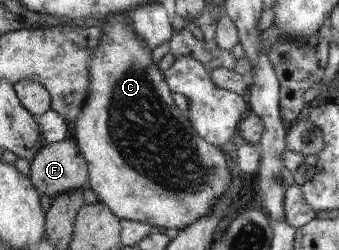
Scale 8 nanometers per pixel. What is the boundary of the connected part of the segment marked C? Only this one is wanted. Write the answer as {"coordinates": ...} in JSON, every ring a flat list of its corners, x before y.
{"coordinates":[[113,16,107,17,107,26,102,29,105,32,105,40,96,50,96,55,92,58,92,63,89,63,89,72,91,73,91,80,88,86,87,101,83,104,80,114,71,123,71,136,80,144,80,151,84,155,84,159,88,161,88,175,90,180,90,188,98,196,99,202,108,205,108,208,117,216,129,219,130,221,139,221,145,223,151,228,158,230,166,230,167,233,173,234,181,229,187,228,190,224,200,220,206,213,212,212,219,200,225,197,231,188,231,174,229,168,225,166,225,156,219,150,219,147,210,145,208,141,200,137,196,129,193,128,192,121,177,108,173,102,172,91,168,87,167,78,163,78,163,74,159,72,159,68,153,64,151,60,151,52,149,47,145,44,143,38,139,38,127,22,128,16]]}

